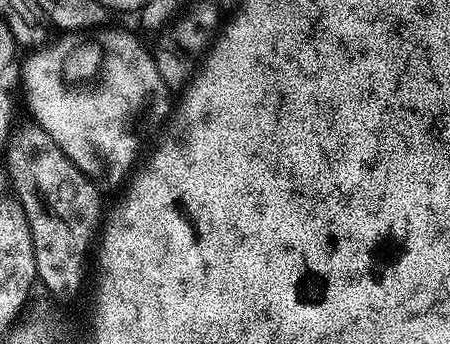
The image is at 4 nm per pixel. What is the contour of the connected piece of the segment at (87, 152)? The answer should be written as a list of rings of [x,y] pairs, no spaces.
[[[107,33],[100,41],[79,41],[64,49],[53,45],[28,56],[31,58],[23,65],[23,93],[35,116],[34,124],[44,129],[49,139],[53,139],[64,155],[100,190],[122,186],[140,160],[139,137],[135,134],[139,112],[147,96],[161,85],[155,58],[146,54],[144,47],[129,33]]]

